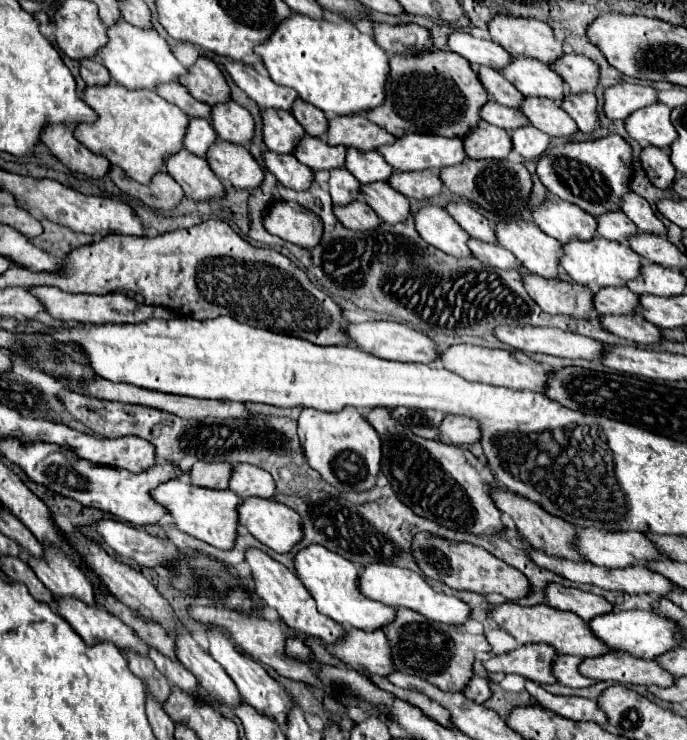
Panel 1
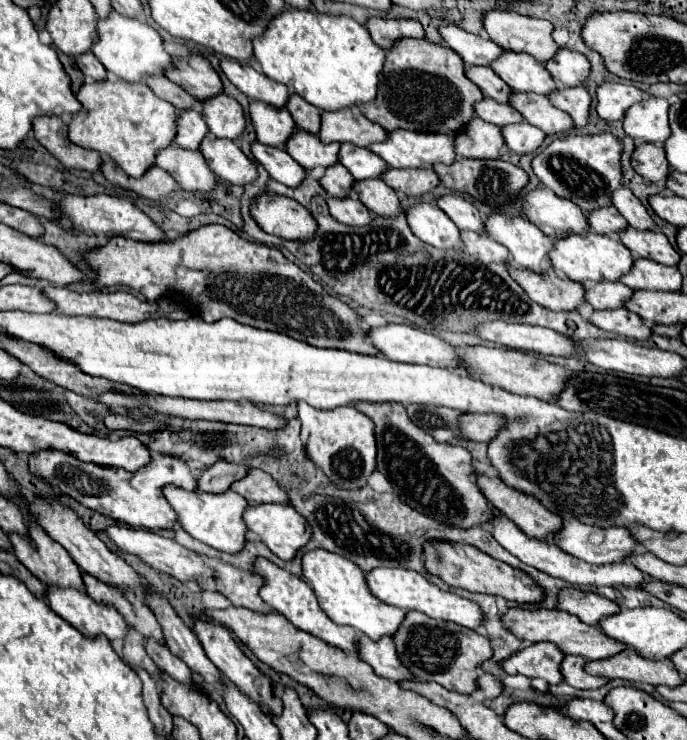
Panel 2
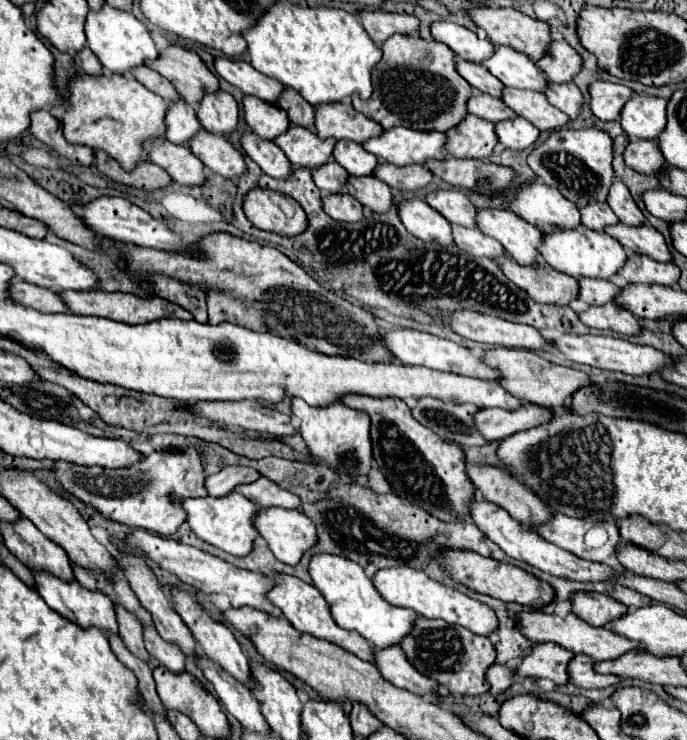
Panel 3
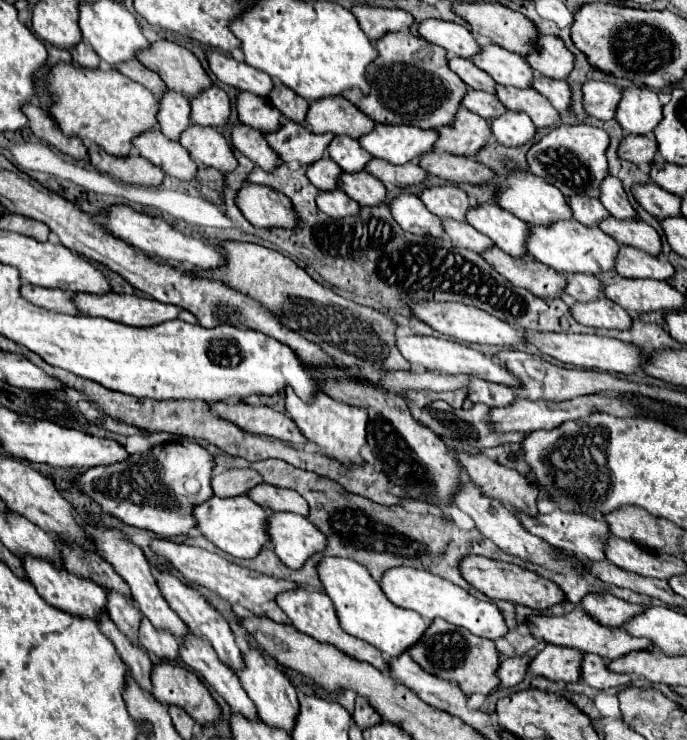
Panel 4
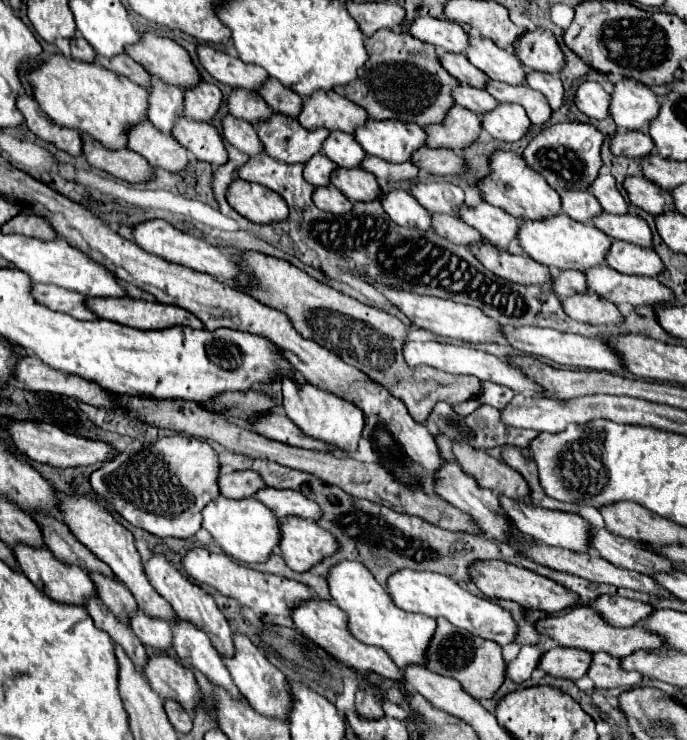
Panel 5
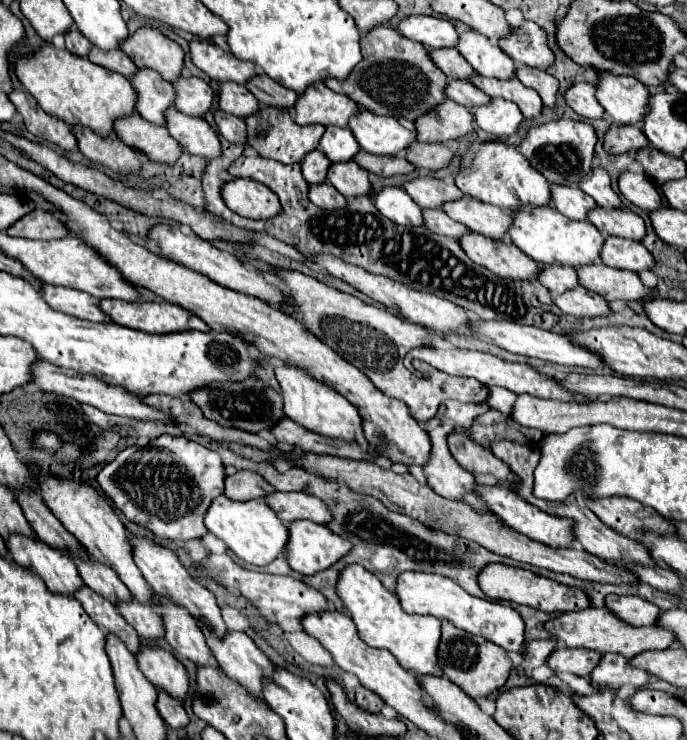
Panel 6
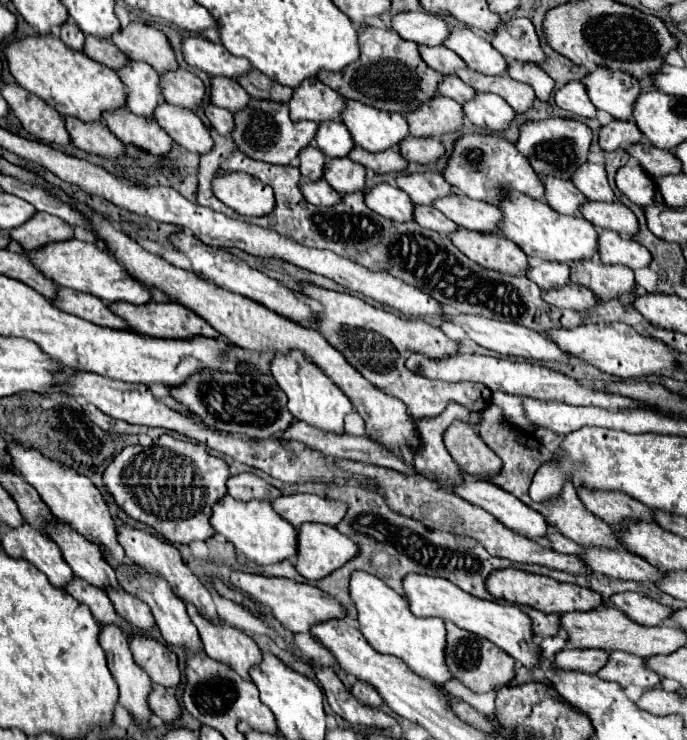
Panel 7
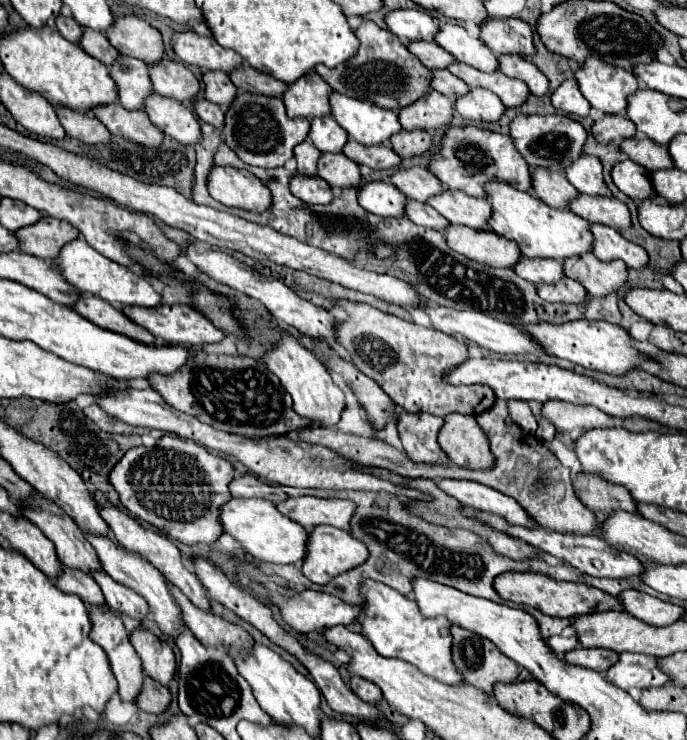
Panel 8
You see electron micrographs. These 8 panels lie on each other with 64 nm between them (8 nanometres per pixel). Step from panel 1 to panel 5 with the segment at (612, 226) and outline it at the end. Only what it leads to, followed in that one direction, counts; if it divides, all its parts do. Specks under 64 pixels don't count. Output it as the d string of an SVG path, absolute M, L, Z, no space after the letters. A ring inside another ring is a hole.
M558 190L558 194L562 200L562 212L568 214L572 220L586 222L602 212L600 202L594 196L590 196L590 192L580 192L580 190L560 192Z

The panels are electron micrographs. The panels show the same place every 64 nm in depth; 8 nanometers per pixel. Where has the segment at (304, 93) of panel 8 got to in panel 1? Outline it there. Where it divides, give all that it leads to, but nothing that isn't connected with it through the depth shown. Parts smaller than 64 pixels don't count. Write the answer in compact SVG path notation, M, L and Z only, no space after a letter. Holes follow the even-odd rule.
M334 116L328 120L328 144L354 146L358 150L376 150L378 146L392 144L394 136L384 132L384 128L370 122L366 116Z

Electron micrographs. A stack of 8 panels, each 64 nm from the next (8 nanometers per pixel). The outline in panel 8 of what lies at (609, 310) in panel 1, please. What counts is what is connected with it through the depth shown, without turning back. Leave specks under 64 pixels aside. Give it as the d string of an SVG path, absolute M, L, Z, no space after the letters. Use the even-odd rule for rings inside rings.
M520 256L520 260L512 266L512 270L536 286L554 284L564 276L562 264L558 260L540 260L540 258L528 260L526 256Z

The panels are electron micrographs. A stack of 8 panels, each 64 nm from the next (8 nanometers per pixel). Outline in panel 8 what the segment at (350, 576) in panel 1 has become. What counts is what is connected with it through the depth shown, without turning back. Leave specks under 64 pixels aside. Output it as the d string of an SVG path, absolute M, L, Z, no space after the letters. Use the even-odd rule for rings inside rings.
M364 580L362 596L366 600L362 628L380 656L400 658L404 662L410 662L422 674L432 676L444 684L450 686L464 684L464 676L460 676L456 672L456 666L452 664L452 644L450 644L452 634L450 634L450 622L444 616L436 618L424 616L416 608L414 600L404 598L400 592L374 580Z

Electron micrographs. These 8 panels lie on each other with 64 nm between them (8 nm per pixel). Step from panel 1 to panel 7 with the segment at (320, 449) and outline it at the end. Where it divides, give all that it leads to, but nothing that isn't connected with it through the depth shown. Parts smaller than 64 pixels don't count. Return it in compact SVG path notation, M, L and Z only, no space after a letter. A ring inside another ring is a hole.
M290 350L288 354L276 354L270 362L272 376L280 384L280 388L288 396L288 410L296 420L302 420L310 426L316 426L326 432L344 432L344 416L352 410L348 396L312 362L312 358L304 356L298 350Z

